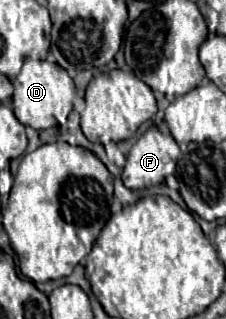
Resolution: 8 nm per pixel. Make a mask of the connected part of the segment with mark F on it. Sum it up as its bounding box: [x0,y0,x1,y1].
[122,127,180,190]

